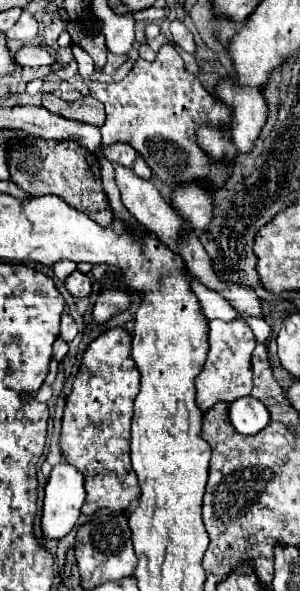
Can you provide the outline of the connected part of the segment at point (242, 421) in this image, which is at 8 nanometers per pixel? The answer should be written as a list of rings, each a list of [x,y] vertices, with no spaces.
[[[242,396],[228,404],[228,420],[240,434],[258,434],[268,426],[270,414],[254,396]]]

